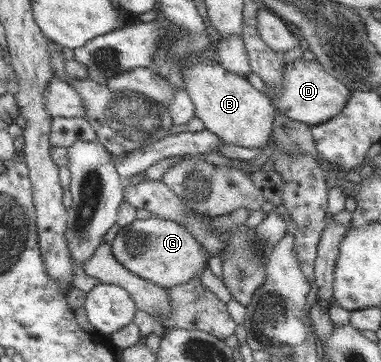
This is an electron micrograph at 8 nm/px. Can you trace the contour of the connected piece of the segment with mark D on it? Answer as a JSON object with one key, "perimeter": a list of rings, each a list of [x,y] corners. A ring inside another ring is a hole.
{"perimeter":[[[298,58],[291,63],[283,64],[282,69],[281,87],[268,88],[264,93],[271,98],[271,106],[275,106],[276,113],[280,113],[283,117],[312,126],[327,121],[347,105],[351,90],[346,87],[345,83],[334,78],[332,74],[327,74],[315,60],[305,61],[305,59]]]}

